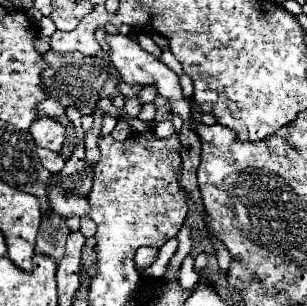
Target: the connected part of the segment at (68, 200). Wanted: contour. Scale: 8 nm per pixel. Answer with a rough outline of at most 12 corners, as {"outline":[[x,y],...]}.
{"outline":[[50,182],[50,206],[58,216],[88,216],[86,198],[64,194]]}

